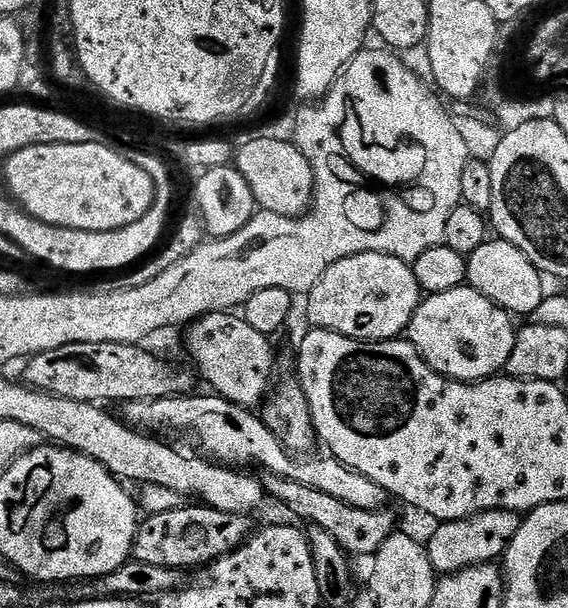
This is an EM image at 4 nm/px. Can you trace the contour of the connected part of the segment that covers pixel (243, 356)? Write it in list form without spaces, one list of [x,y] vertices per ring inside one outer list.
[[[235,312],[206,314],[204,318],[197,318],[190,323],[187,332],[187,350],[192,360],[199,365],[201,378],[203,373],[212,391],[238,406],[262,407],[276,377],[272,339],[257,332],[257,328],[251,327]]]

